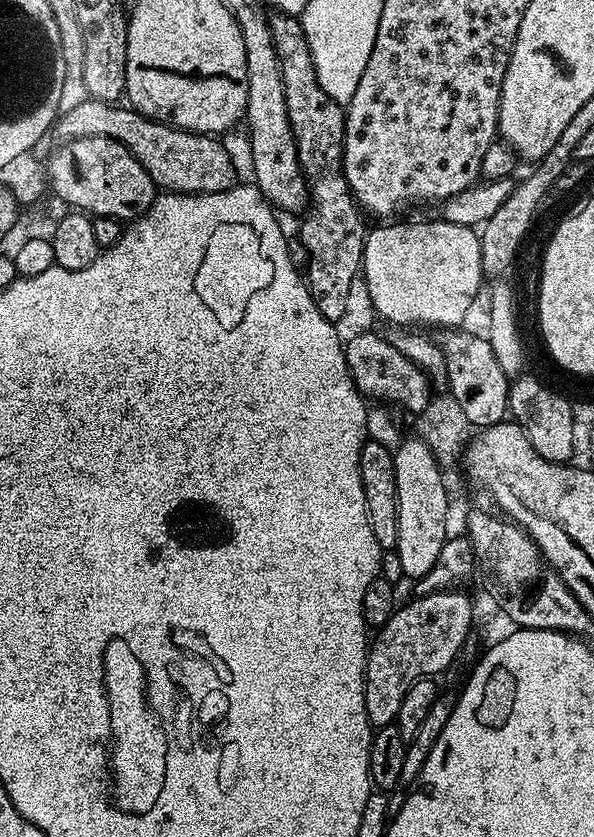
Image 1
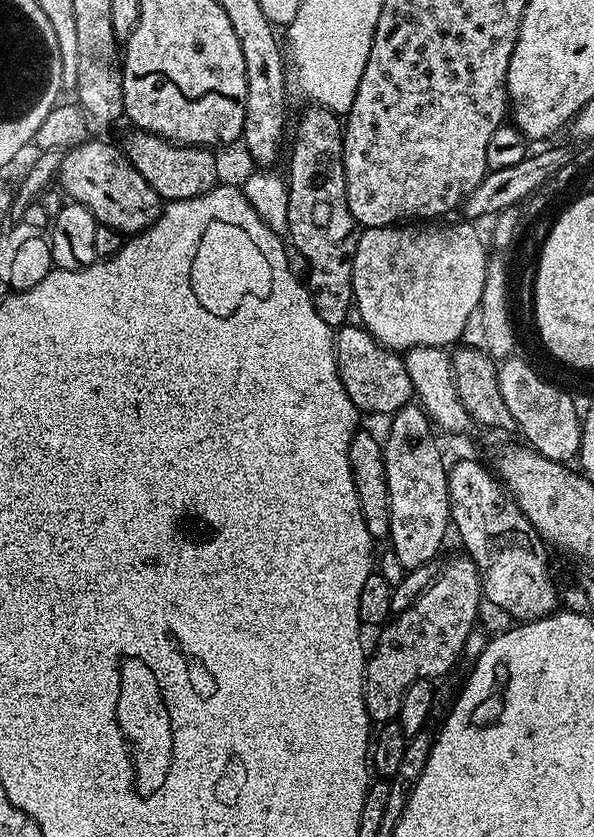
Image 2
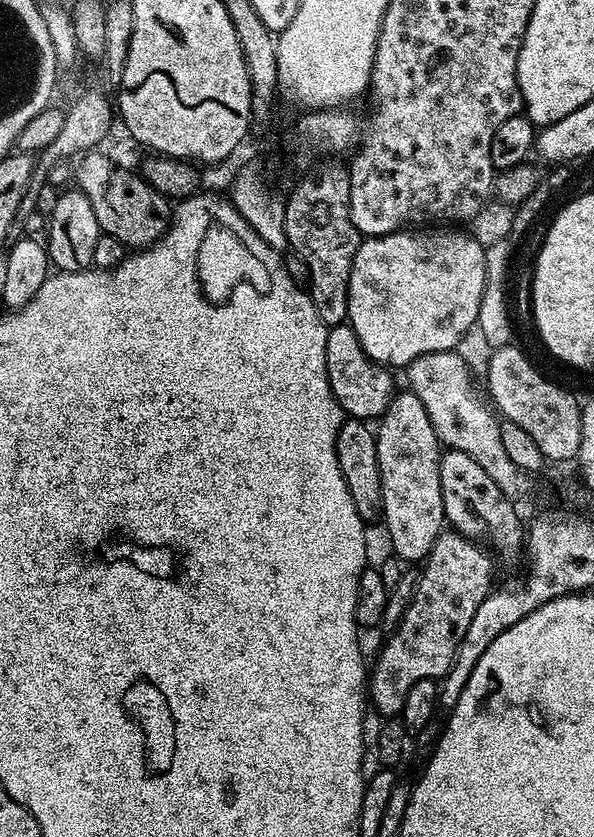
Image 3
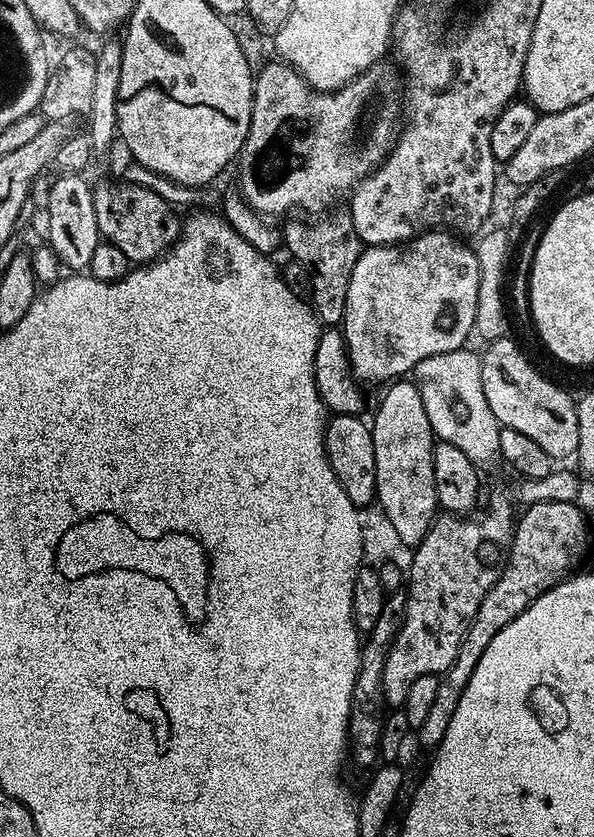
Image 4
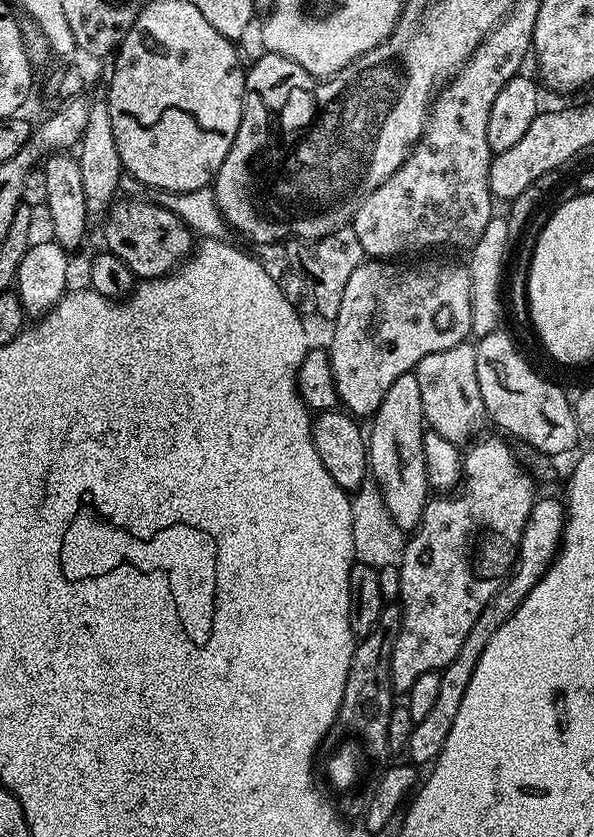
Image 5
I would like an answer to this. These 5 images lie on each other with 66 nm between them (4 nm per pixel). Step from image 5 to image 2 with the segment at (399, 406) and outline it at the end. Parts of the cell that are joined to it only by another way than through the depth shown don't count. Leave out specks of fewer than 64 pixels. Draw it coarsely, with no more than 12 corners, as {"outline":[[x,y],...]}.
{"outline":[[411,403],[383,441],[390,551],[432,564],[450,536],[448,468]]}

